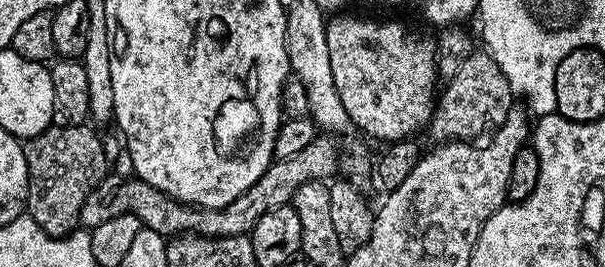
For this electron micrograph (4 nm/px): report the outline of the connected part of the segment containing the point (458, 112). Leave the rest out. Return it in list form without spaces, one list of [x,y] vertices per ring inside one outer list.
[[[473,52],[466,60],[462,60],[462,68],[458,68],[453,78],[447,79],[445,86],[448,87],[439,95],[430,123],[430,131],[437,143],[479,139],[476,138],[479,134],[487,135],[501,126],[514,109],[510,84],[506,76],[502,76],[502,68],[498,68],[487,52]]]

